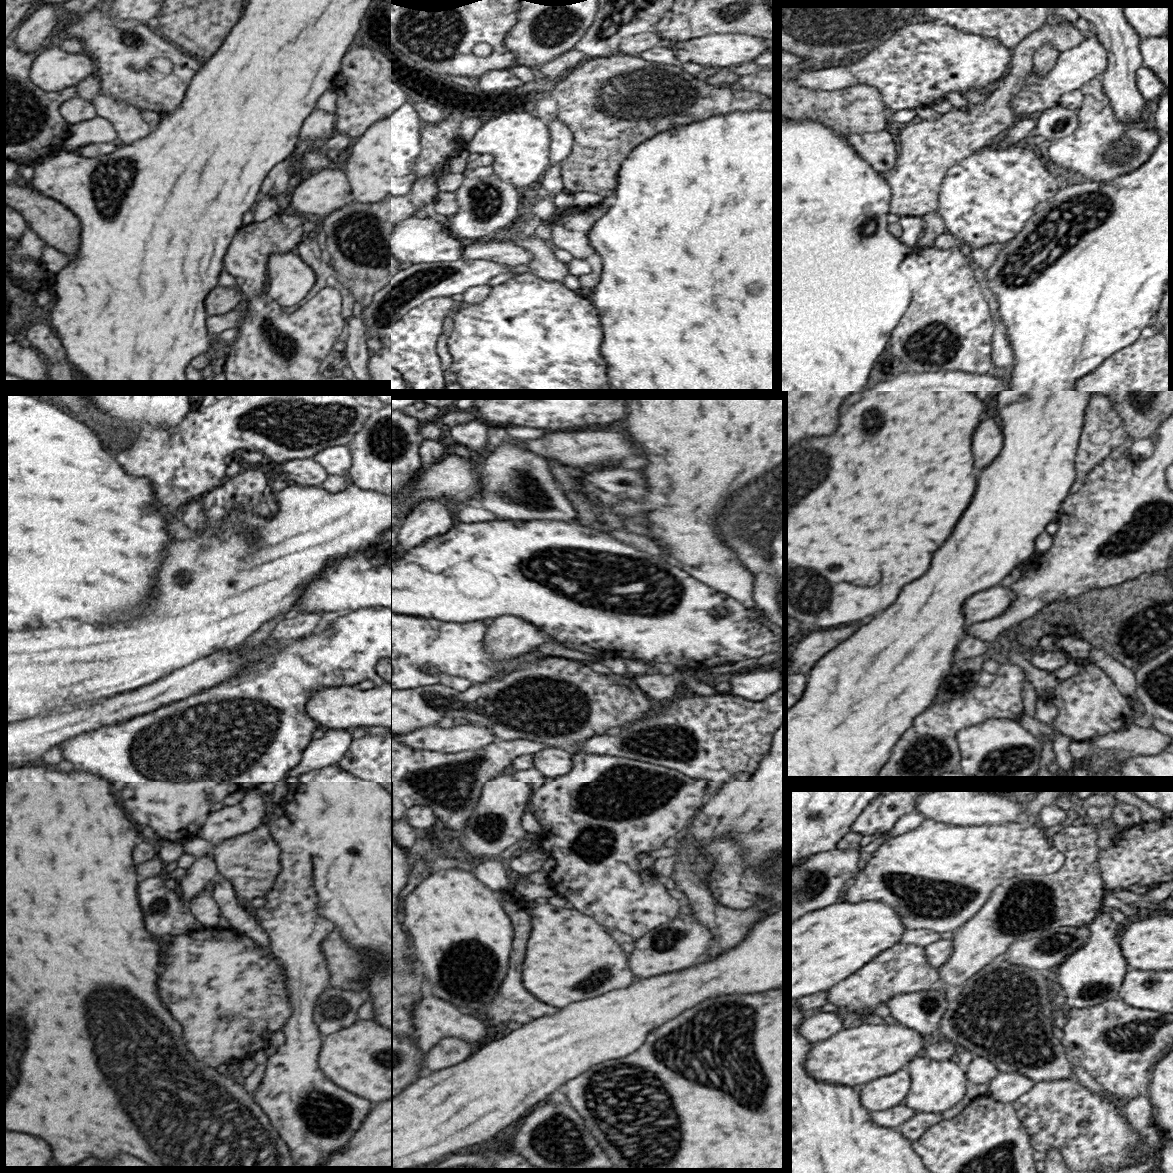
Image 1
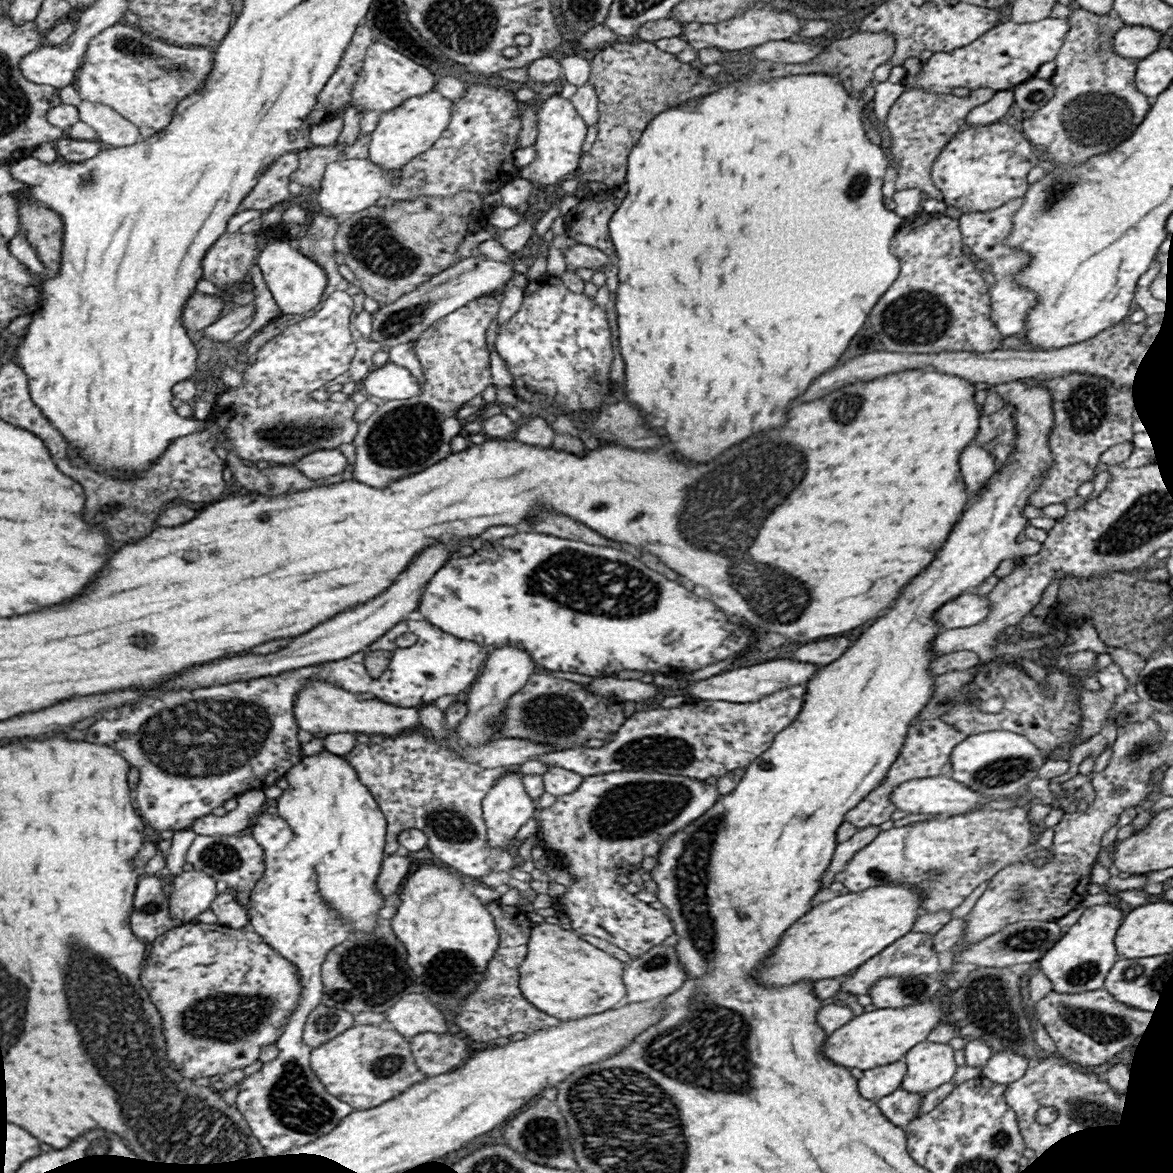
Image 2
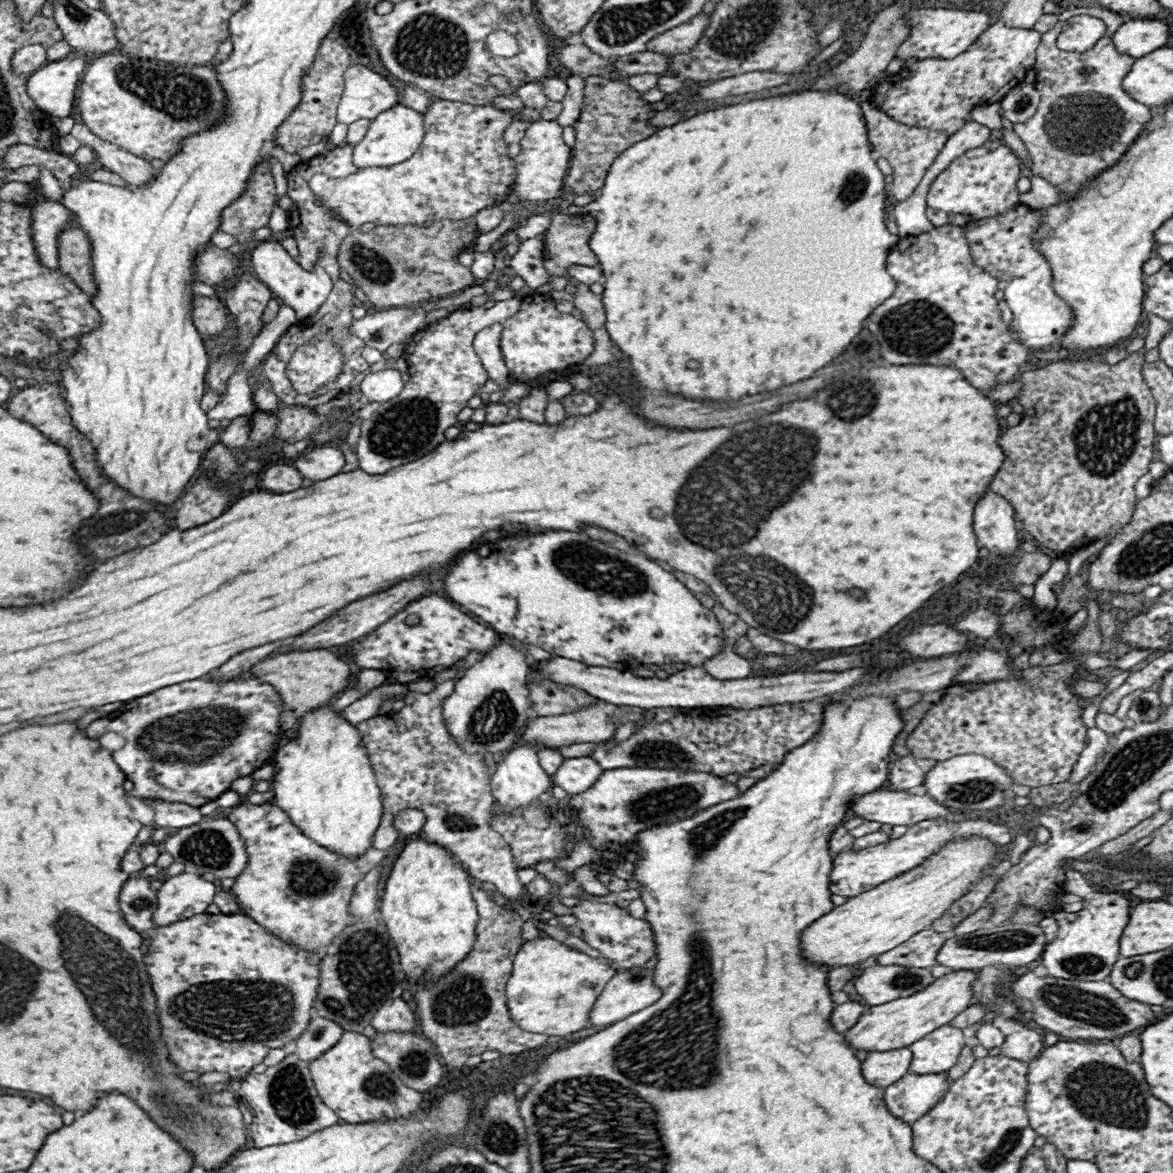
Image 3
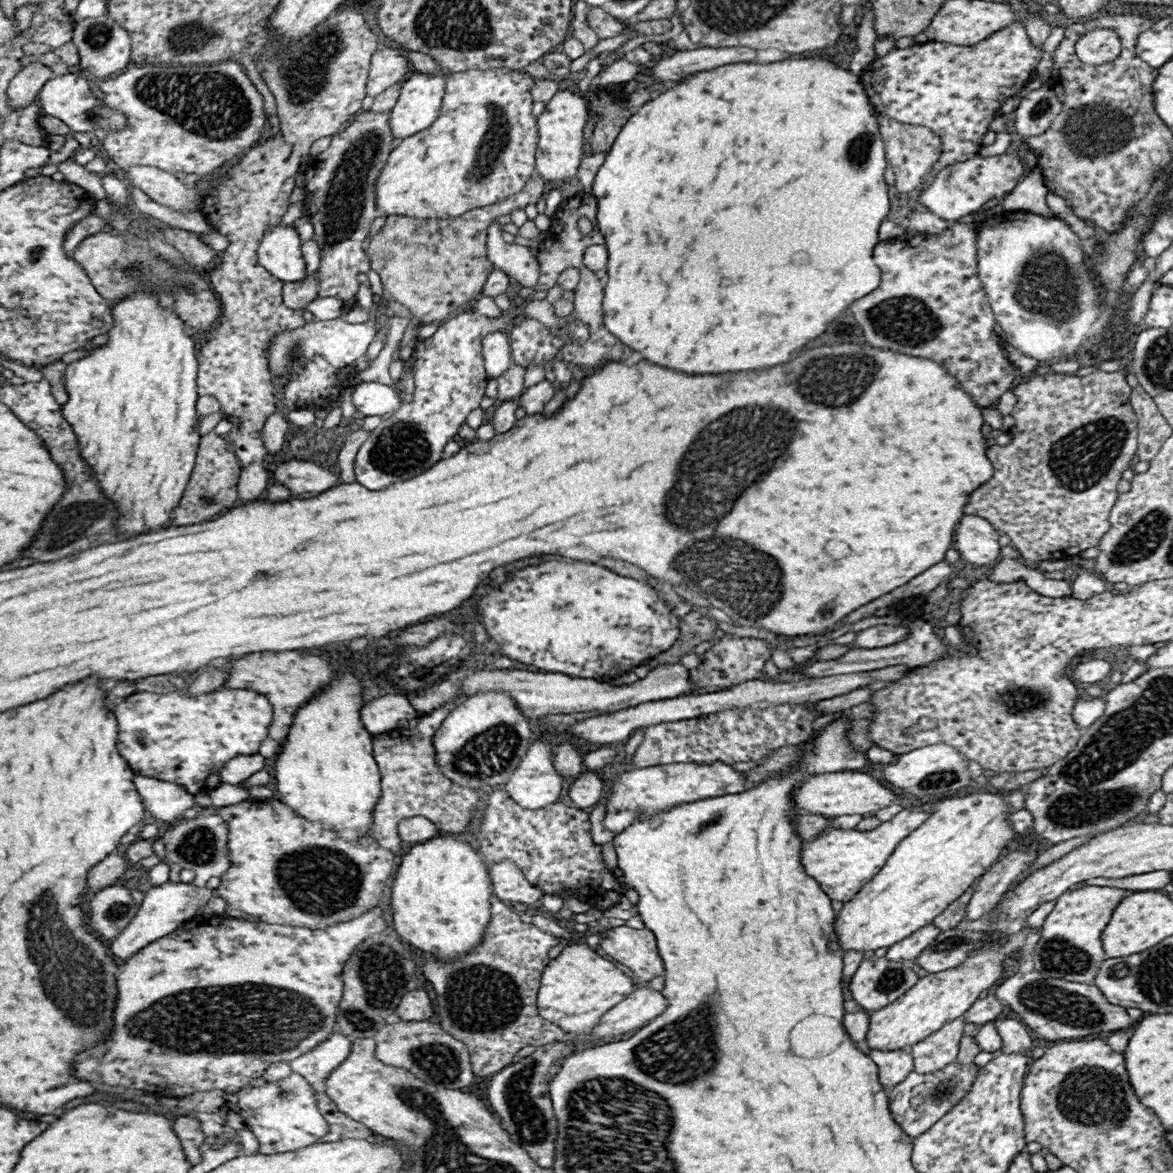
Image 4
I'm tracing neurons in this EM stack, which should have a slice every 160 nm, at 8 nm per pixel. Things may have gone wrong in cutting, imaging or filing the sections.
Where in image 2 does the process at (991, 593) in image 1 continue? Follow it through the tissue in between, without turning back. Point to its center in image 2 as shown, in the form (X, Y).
(968, 610)

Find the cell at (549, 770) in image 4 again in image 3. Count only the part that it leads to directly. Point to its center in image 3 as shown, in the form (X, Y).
(519, 778)

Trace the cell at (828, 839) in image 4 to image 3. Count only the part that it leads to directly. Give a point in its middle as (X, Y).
(854, 872)

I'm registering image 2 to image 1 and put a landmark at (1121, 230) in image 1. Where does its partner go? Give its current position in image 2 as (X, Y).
(1106, 201)

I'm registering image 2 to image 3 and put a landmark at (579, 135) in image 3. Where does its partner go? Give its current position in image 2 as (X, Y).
(601, 109)

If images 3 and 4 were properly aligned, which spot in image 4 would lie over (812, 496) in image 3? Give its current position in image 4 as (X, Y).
(786, 487)

